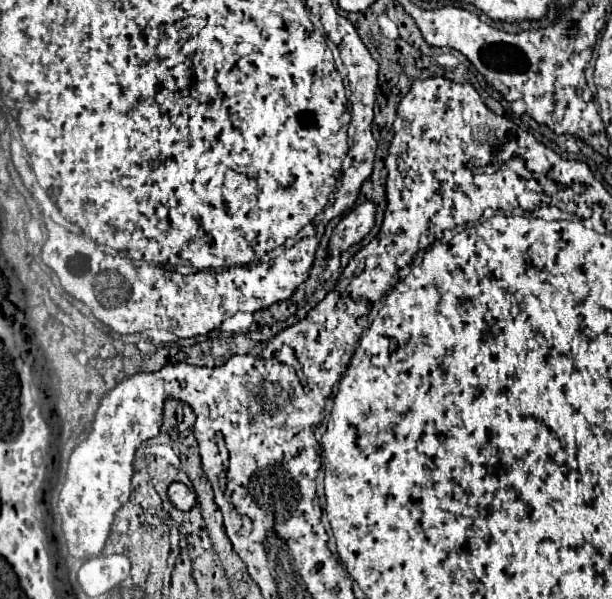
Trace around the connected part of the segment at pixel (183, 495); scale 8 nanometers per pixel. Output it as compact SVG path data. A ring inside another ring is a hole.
M172 483L168 487L168 499L180 511L190 511L196 505L196 493L184 483Z

